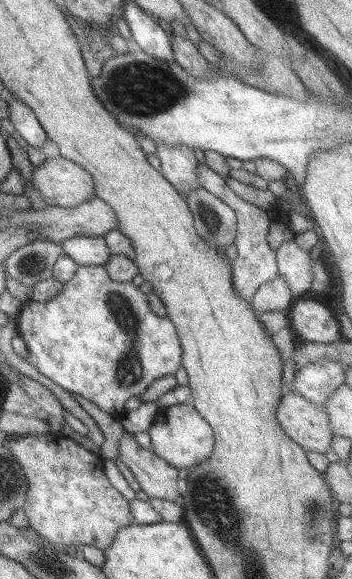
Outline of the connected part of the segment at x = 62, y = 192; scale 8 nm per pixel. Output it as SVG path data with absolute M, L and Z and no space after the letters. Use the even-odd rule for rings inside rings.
M60 156L47 158L43 164L35 167L31 180L24 180L24 196L28 188L37 191L47 205L57 207L77 207L96 197L93 178L81 166Z

